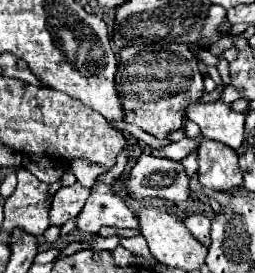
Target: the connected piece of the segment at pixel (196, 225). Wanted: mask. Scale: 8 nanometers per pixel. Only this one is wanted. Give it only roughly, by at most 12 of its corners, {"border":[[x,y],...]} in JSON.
{"border":[[191,215],[183,223],[205,247],[211,245],[205,215]]}

